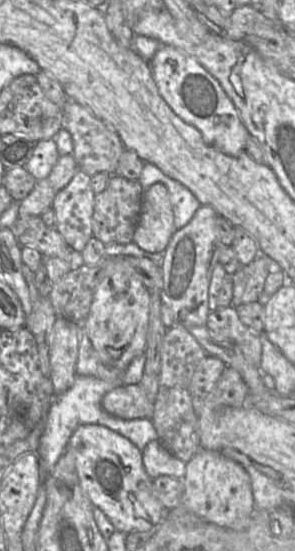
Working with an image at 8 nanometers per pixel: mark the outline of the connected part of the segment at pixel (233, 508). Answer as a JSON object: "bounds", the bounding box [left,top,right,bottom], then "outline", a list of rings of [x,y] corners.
{"bounds":[182,448,254,530],"outline":[[[200,448],[186,463],[182,504],[200,518],[220,527],[242,530],[254,509],[251,479],[237,462],[222,454]]]}

